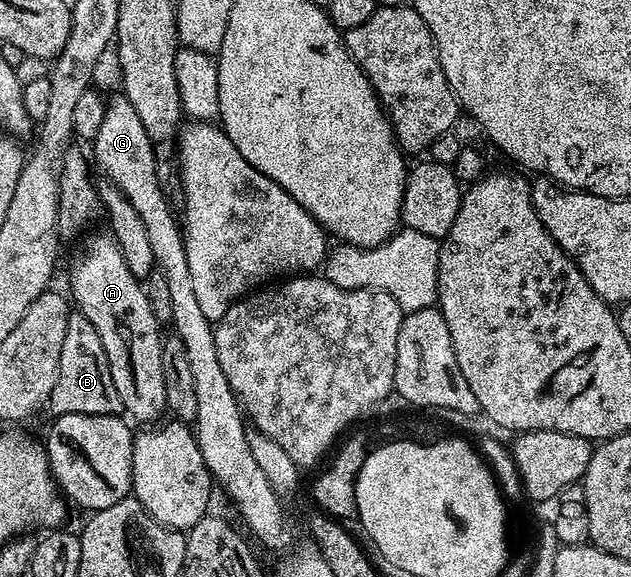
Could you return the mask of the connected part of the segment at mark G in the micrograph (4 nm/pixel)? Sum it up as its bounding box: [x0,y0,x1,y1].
[91,95,293,549]

